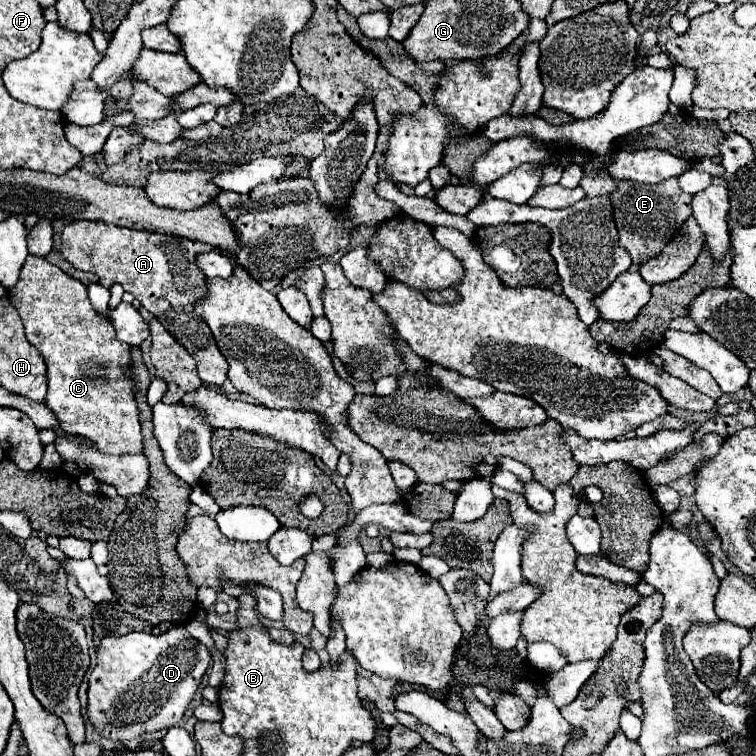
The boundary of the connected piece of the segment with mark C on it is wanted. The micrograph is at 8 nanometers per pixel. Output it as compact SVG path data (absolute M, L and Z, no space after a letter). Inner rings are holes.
M28 256L18 284L7 292L7 297L12 306L18 310L22 322L24 322L26 338L30 344L40 352L48 366L48 396L46 406L56 414L60 420L60 428L68 434L82 436L86 440L92 440L96 448L104 454L142 454L142 434L140 434L140 422L138 422L138 406L132 390L132 346L126 346L120 342L114 334L114 326L106 314L98 314L86 294L86 286L78 282L76 278L64 274L58 266L50 264L46 258ZM46 296L58 296L58 310Z

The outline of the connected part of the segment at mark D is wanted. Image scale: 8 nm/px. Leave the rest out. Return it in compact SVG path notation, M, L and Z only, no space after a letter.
M172 626L166 634L152 636L146 632L130 632L126 636L106 636L96 650L96 668L90 674L88 686L88 714L94 728L112 740L134 740L142 734L168 730L180 724L186 708L190 706L200 680L212 656L204 644L190 638L182 626Z

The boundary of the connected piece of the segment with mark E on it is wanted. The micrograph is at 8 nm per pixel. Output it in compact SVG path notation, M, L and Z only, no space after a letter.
M602 168L598 170L596 176L584 174L578 186L584 188L588 198L596 198L596 196L610 198L612 210L614 210L614 222L620 236L620 246L630 254L632 262L638 266L654 258L654 254L660 254L664 246L670 242L670 238L692 216L692 208L690 208L692 194L682 192L676 178L670 178L662 184L638 184L630 180L612 178Z

